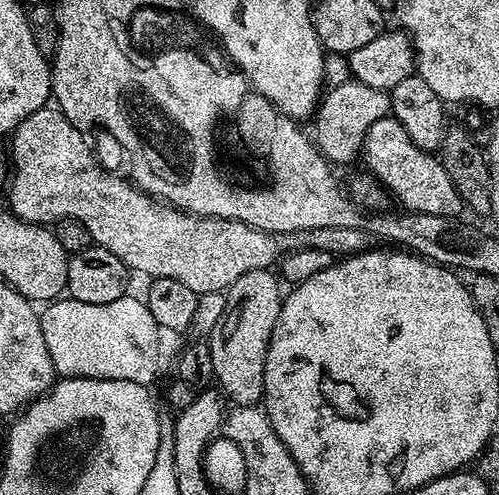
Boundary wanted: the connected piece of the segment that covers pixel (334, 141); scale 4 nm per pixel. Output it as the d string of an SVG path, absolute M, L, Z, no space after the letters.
M350 79L340 87L328 90L320 98L315 110L317 122L311 128L311 137L321 156L330 166L349 165L362 156L365 148L365 136L371 126L379 123L379 119L390 116L389 94L386 90L367 87L367 83L359 83Z

